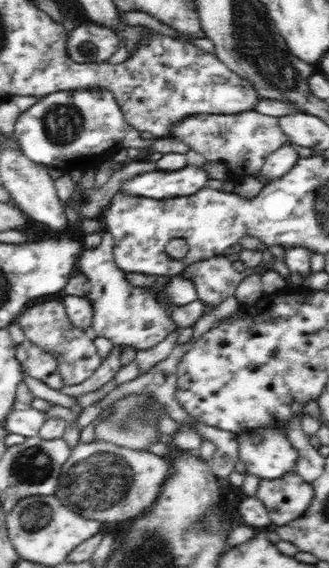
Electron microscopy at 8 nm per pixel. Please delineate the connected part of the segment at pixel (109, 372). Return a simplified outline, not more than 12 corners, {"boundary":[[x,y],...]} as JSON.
{"boundary":[[114,345],[100,368],[78,385],[62,387],[64,395],[77,398],[100,389],[121,369],[119,353]]}

